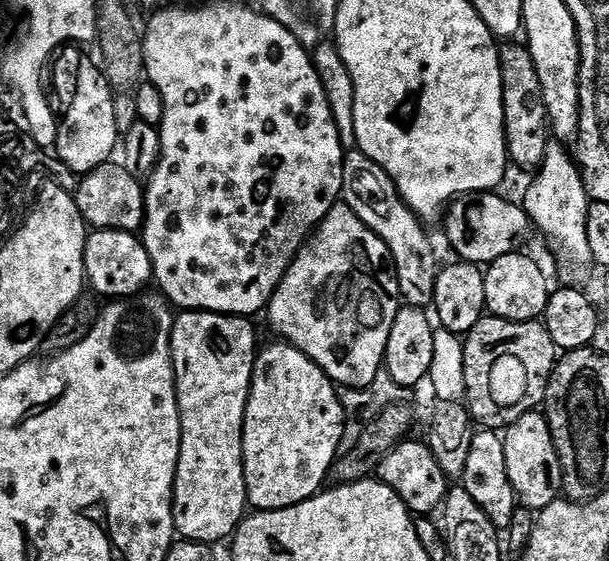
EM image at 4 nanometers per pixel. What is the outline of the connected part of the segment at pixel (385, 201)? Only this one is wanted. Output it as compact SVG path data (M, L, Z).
M359 150L347 151L341 195L358 218L387 244L403 303L421 310L431 307L435 301L436 278L440 271L436 252L420 224L421 219L405 205L384 170Z

